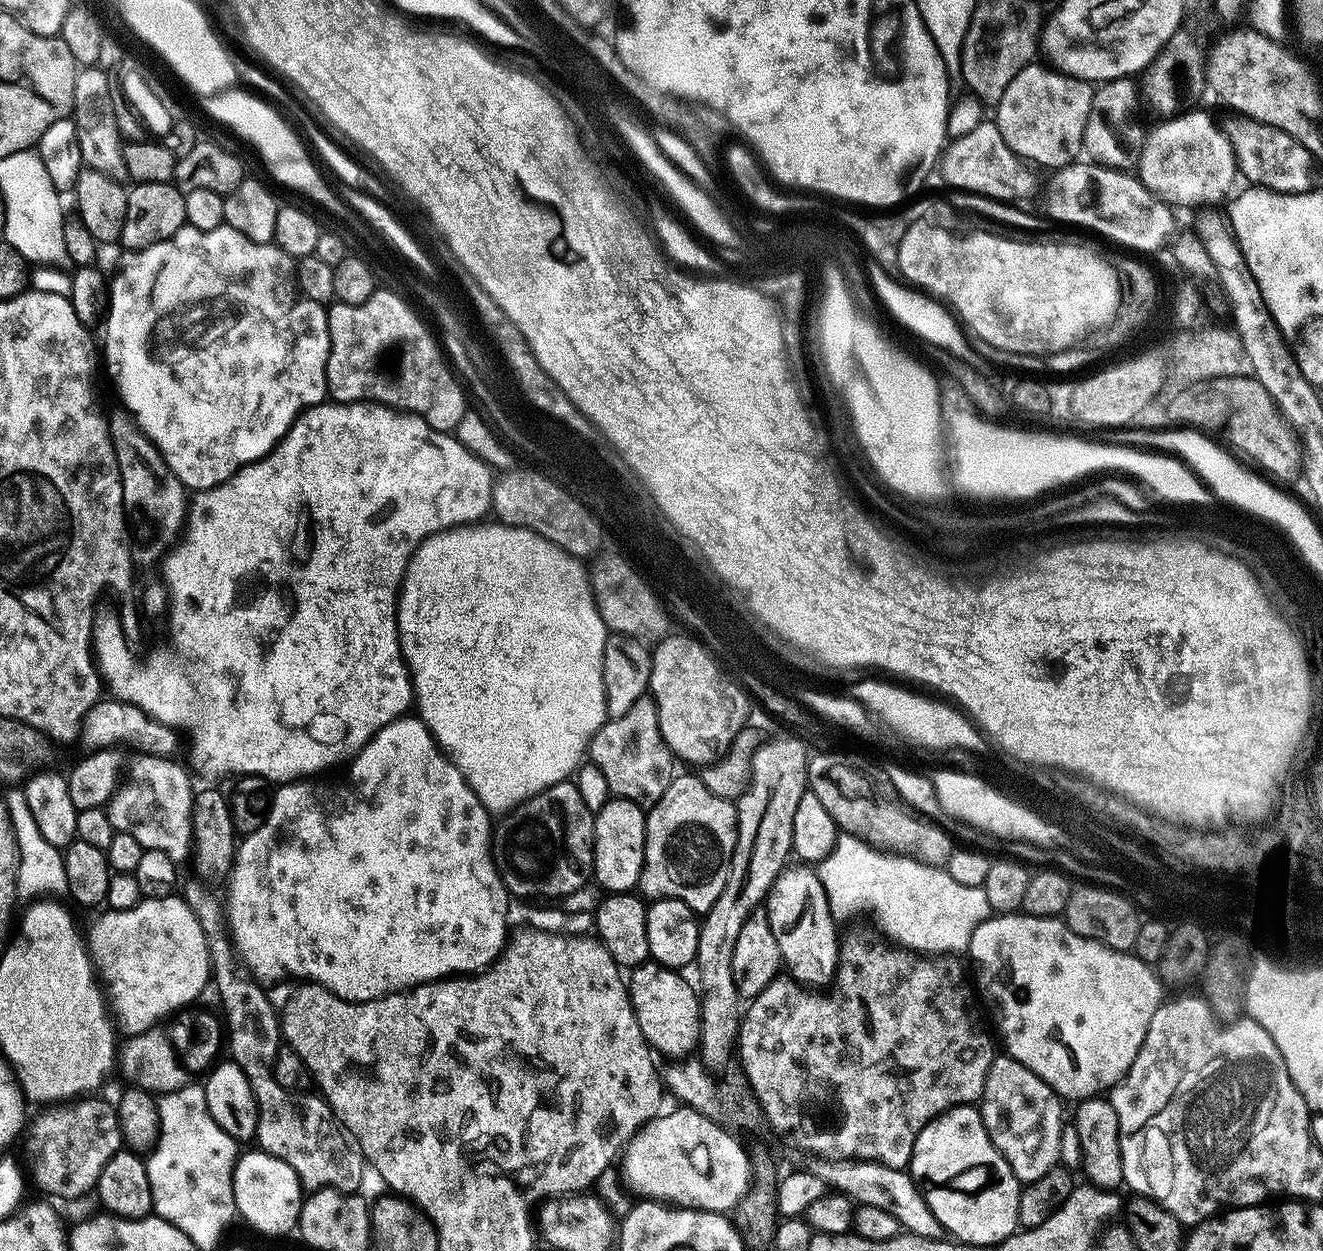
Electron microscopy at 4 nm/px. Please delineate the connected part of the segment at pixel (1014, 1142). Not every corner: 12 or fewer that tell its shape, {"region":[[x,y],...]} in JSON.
{"region":[[1000,1054],[980,1117],[1021,1185],[1060,1164],[1061,1097]]}

